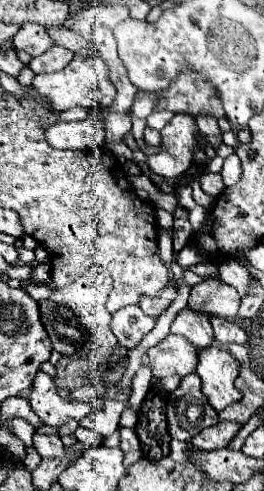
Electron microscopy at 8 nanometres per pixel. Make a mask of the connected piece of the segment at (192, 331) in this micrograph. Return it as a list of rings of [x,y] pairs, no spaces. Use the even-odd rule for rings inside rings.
[[[187,308],[181,310],[177,314],[177,318],[173,320],[171,334],[183,336],[187,342],[191,342],[193,346],[199,346],[199,348],[211,346],[211,342],[215,340],[207,314],[195,314]]]

